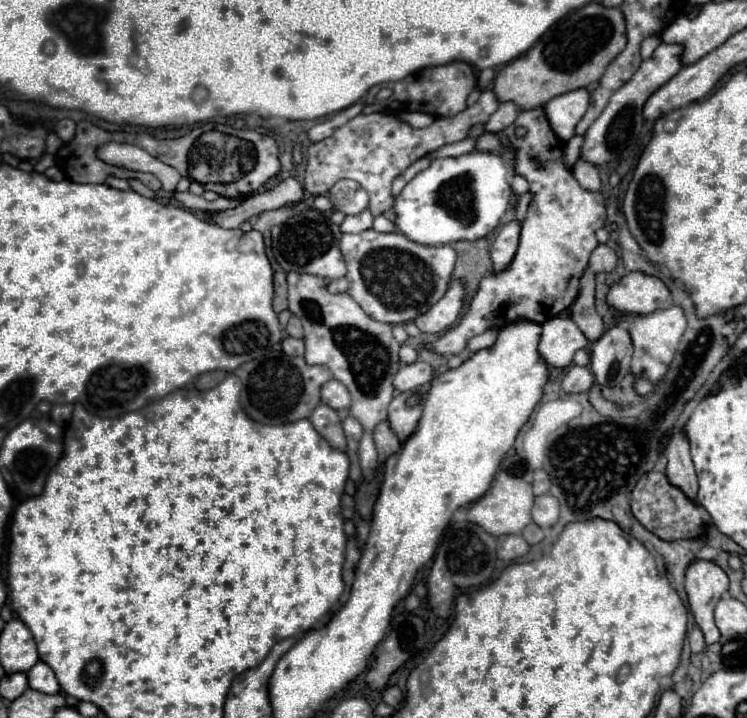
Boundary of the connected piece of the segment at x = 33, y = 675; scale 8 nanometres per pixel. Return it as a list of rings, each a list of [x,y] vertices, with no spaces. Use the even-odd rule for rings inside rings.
[[[44,662],[34,664],[26,674],[28,674],[28,686],[32,690],[44,692],[44,694],[58,694],[60,692],[60,686],[58,686],[54,672]]]

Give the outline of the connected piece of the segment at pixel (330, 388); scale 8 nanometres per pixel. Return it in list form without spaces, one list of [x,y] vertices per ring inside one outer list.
[[[330,380],[322,386],[322,404],[334,410],[346,410],[350,406],[350,392],[342,386],[342,382]]]

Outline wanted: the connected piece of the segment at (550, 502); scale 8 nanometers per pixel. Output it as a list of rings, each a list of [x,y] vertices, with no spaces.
[[[544,494],[544,496],[536,498],[534,508],[532,508],[532,518],[538,526],[542,526],[542,528],[554,526],[558,522],[558,514],[560,514],[558,500],[552,494]]]

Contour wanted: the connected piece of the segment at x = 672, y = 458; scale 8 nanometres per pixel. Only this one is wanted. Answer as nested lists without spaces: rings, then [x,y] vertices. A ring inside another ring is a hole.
[[[684,432],[666,438],[666,456],[668,456],[668,466],[666,466],[666,476],[668,480],[682,488],[684,494],[688,498],[696,498],[698,492],[698,478],[694,472],[694,464],[690,458],[690,446],[688,446],[688,438]]]

